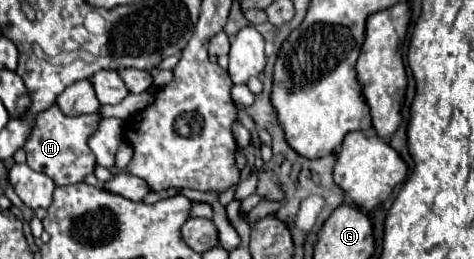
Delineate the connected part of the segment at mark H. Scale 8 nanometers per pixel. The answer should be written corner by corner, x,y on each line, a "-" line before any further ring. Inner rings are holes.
52,105
50,109
36,117
32,137
24,145
24,151
28,155
28,167
40,173
48,173
48,177
52,177
56,185
80,183
88,173
94,171
96,165
96,157
92,157
92,151
88,149
88,137
96,131
98,123
100,123
98,113
68,117
56,105

